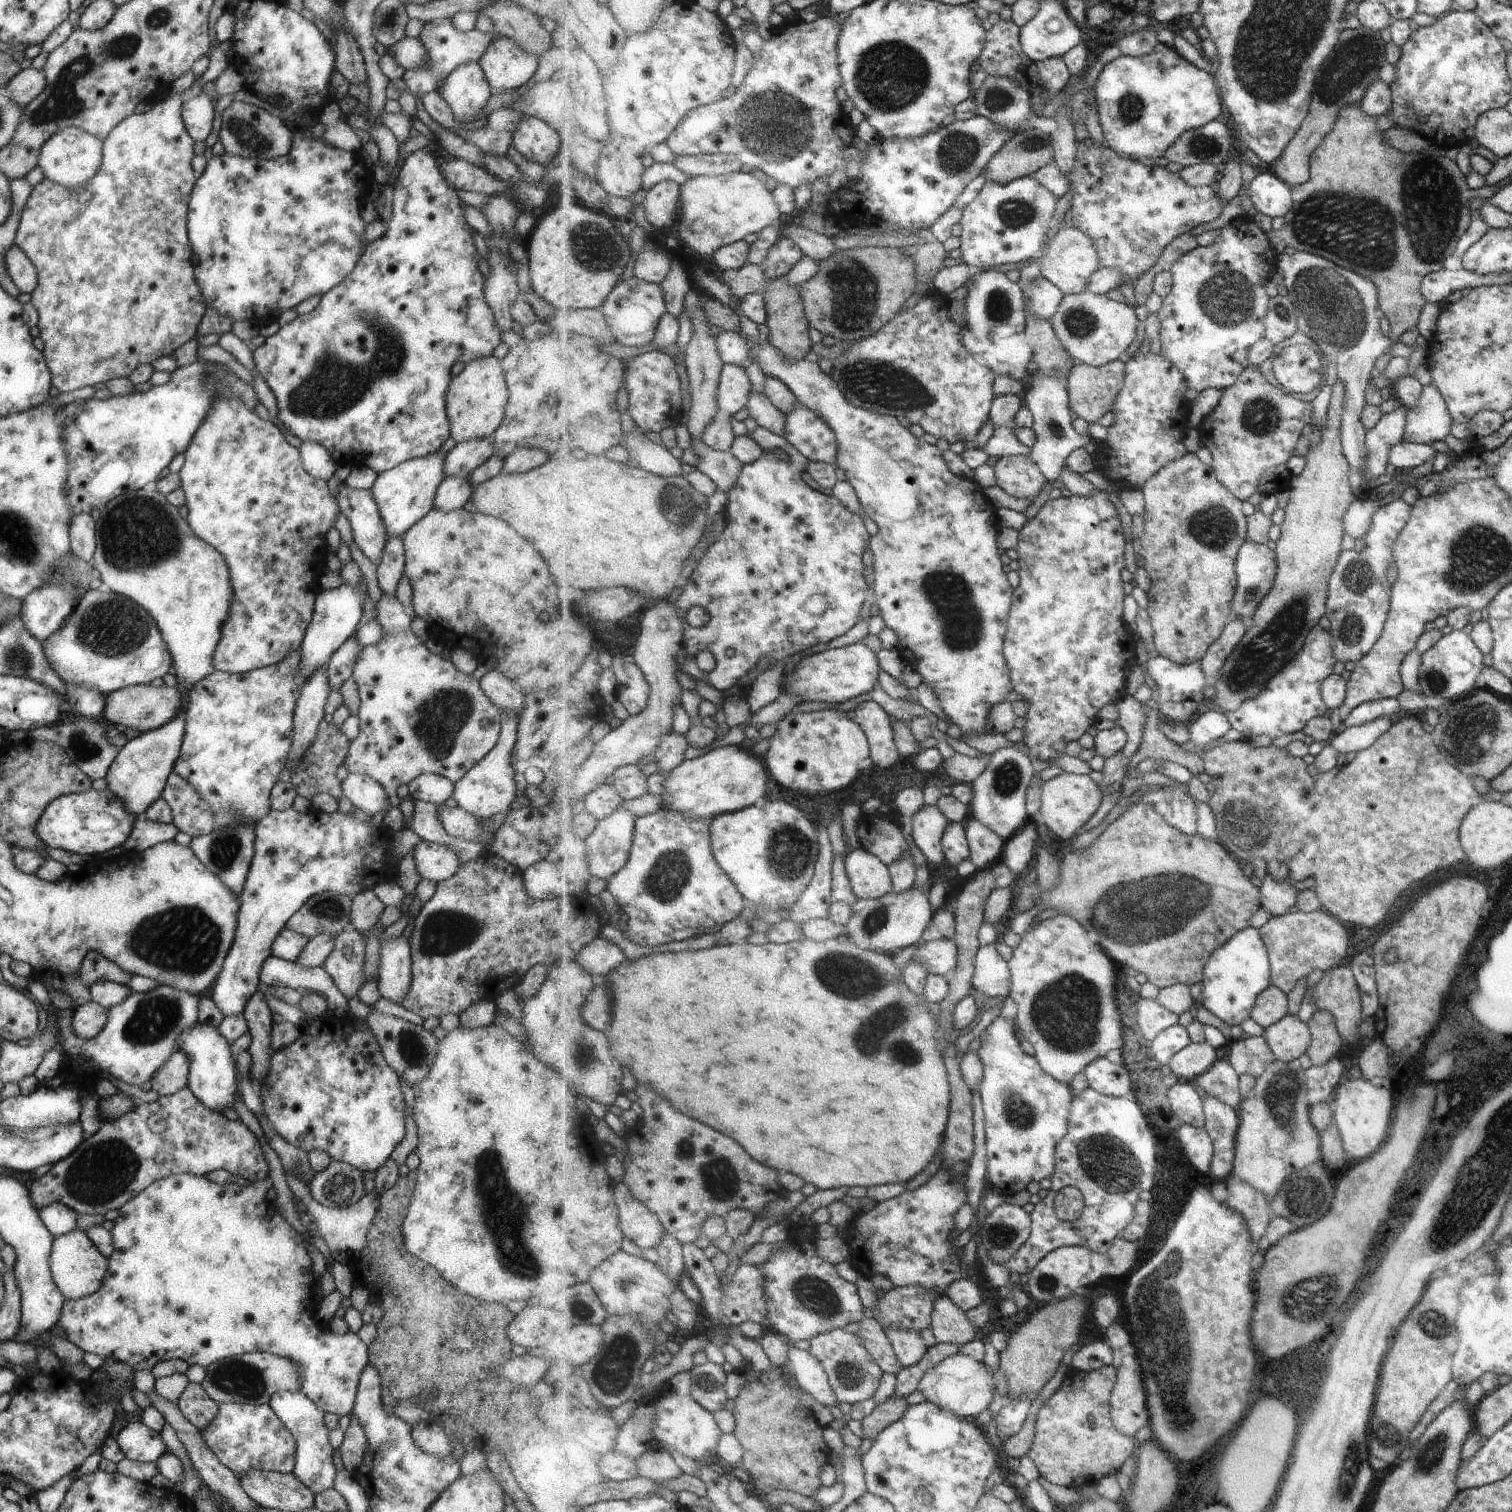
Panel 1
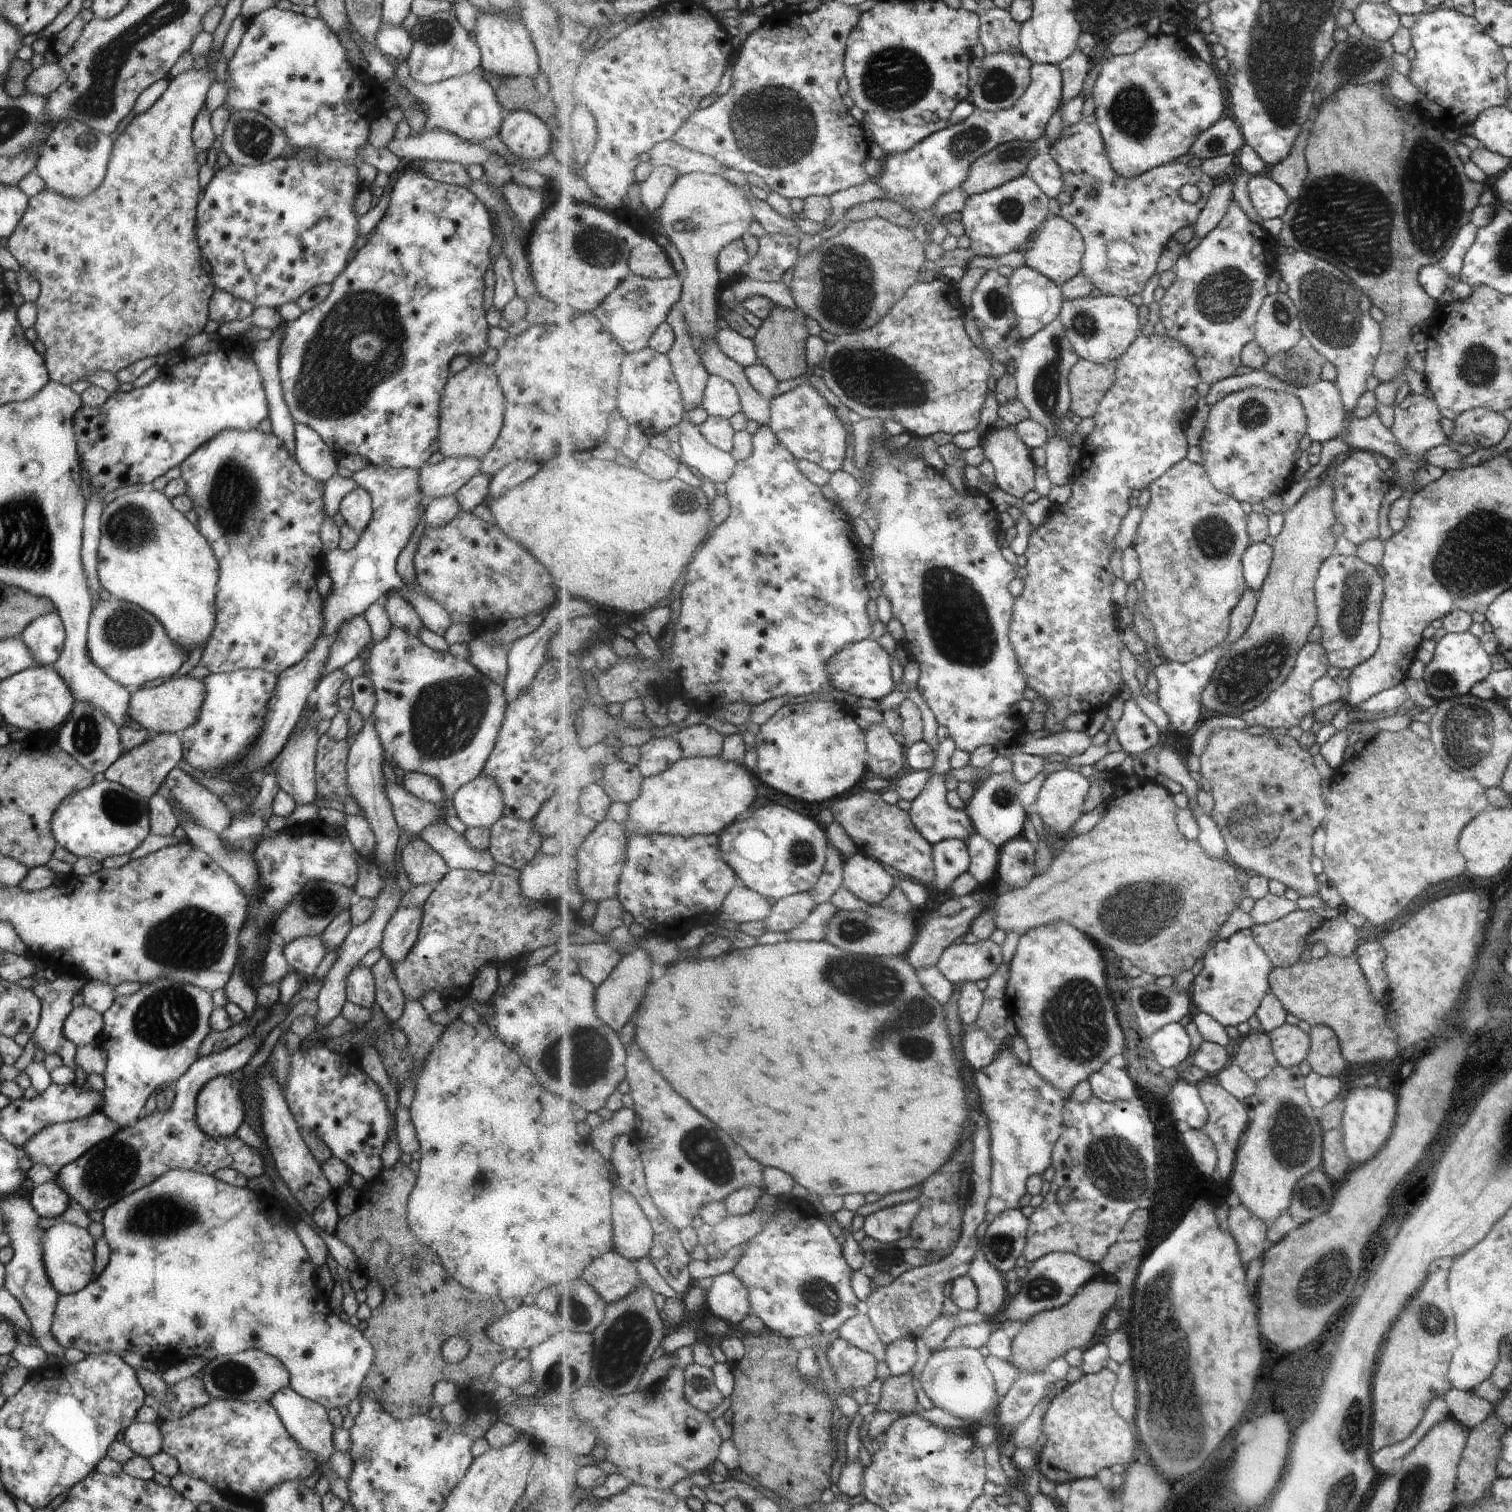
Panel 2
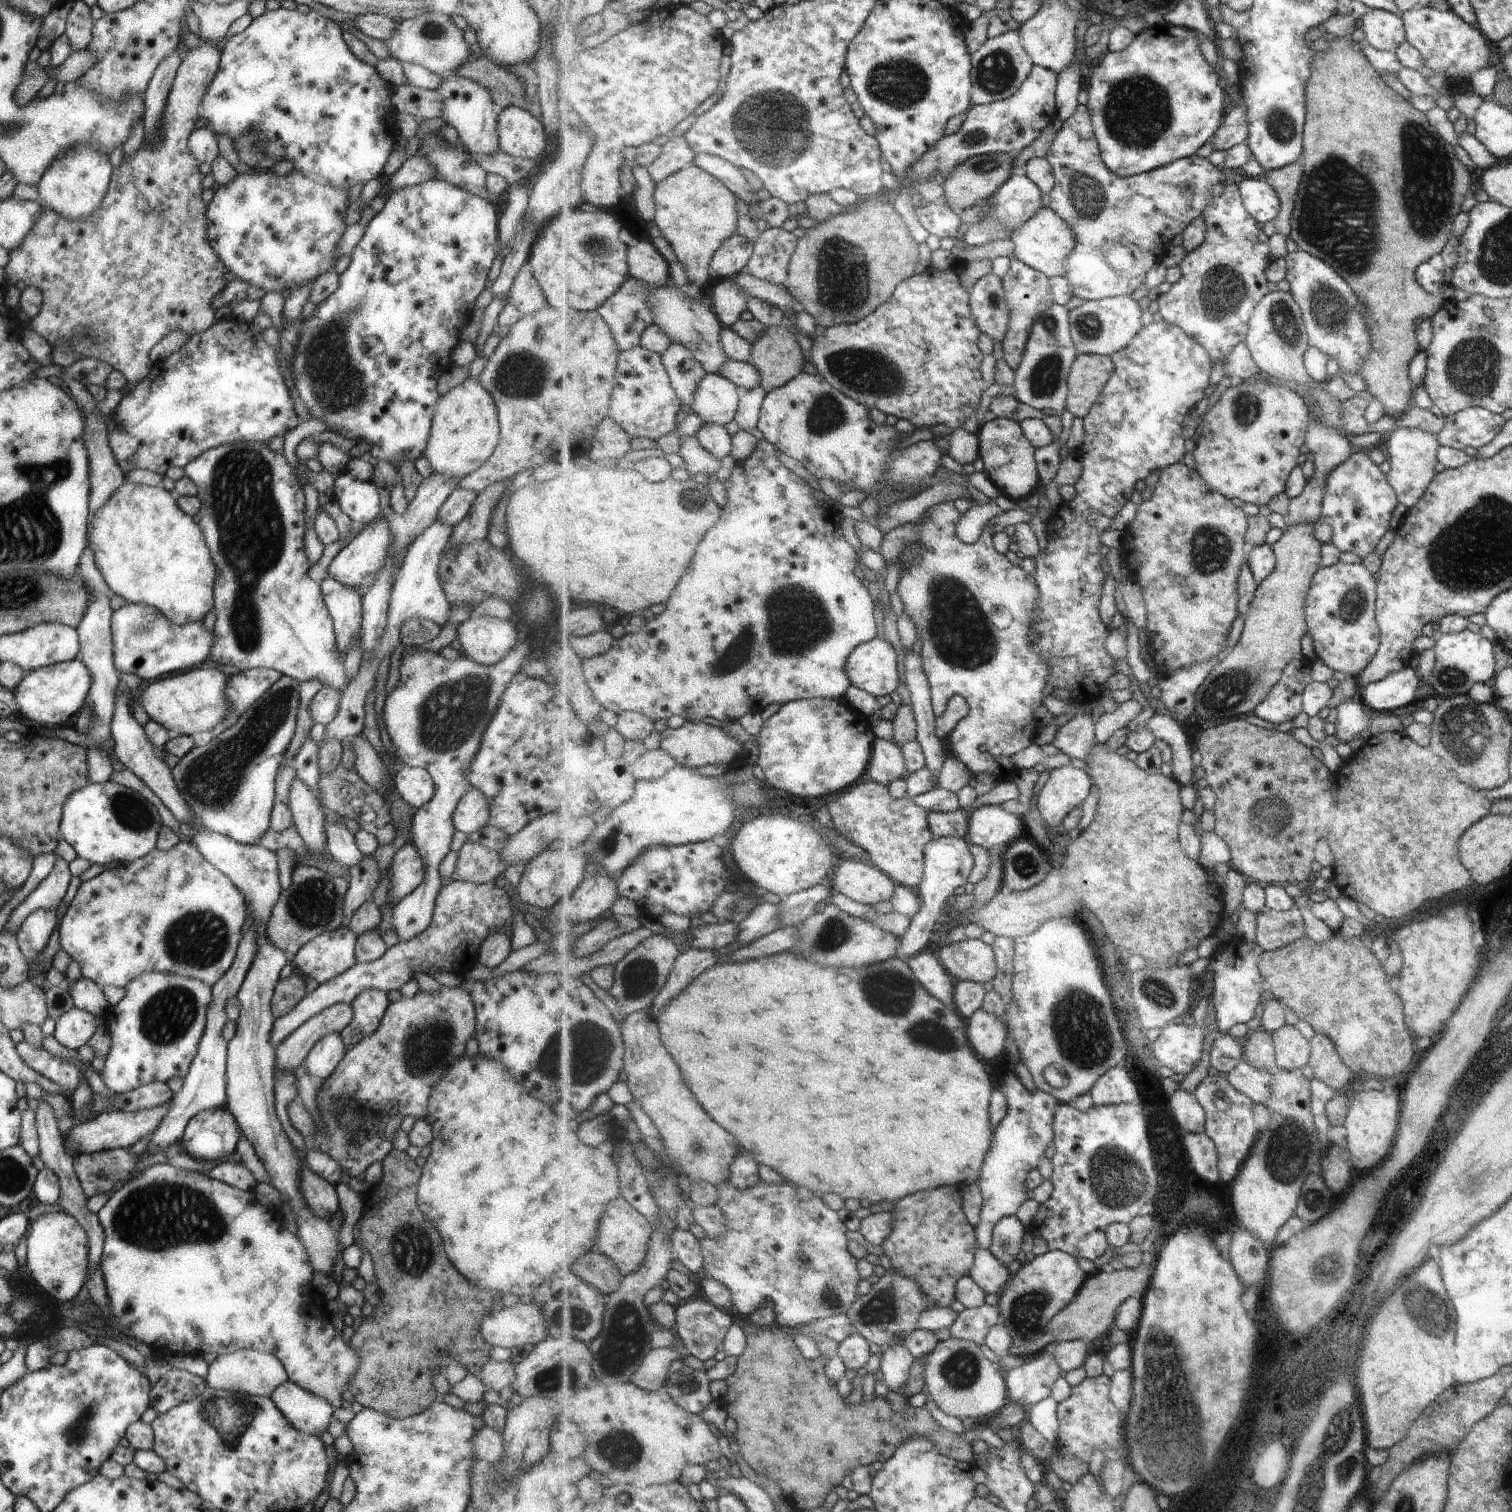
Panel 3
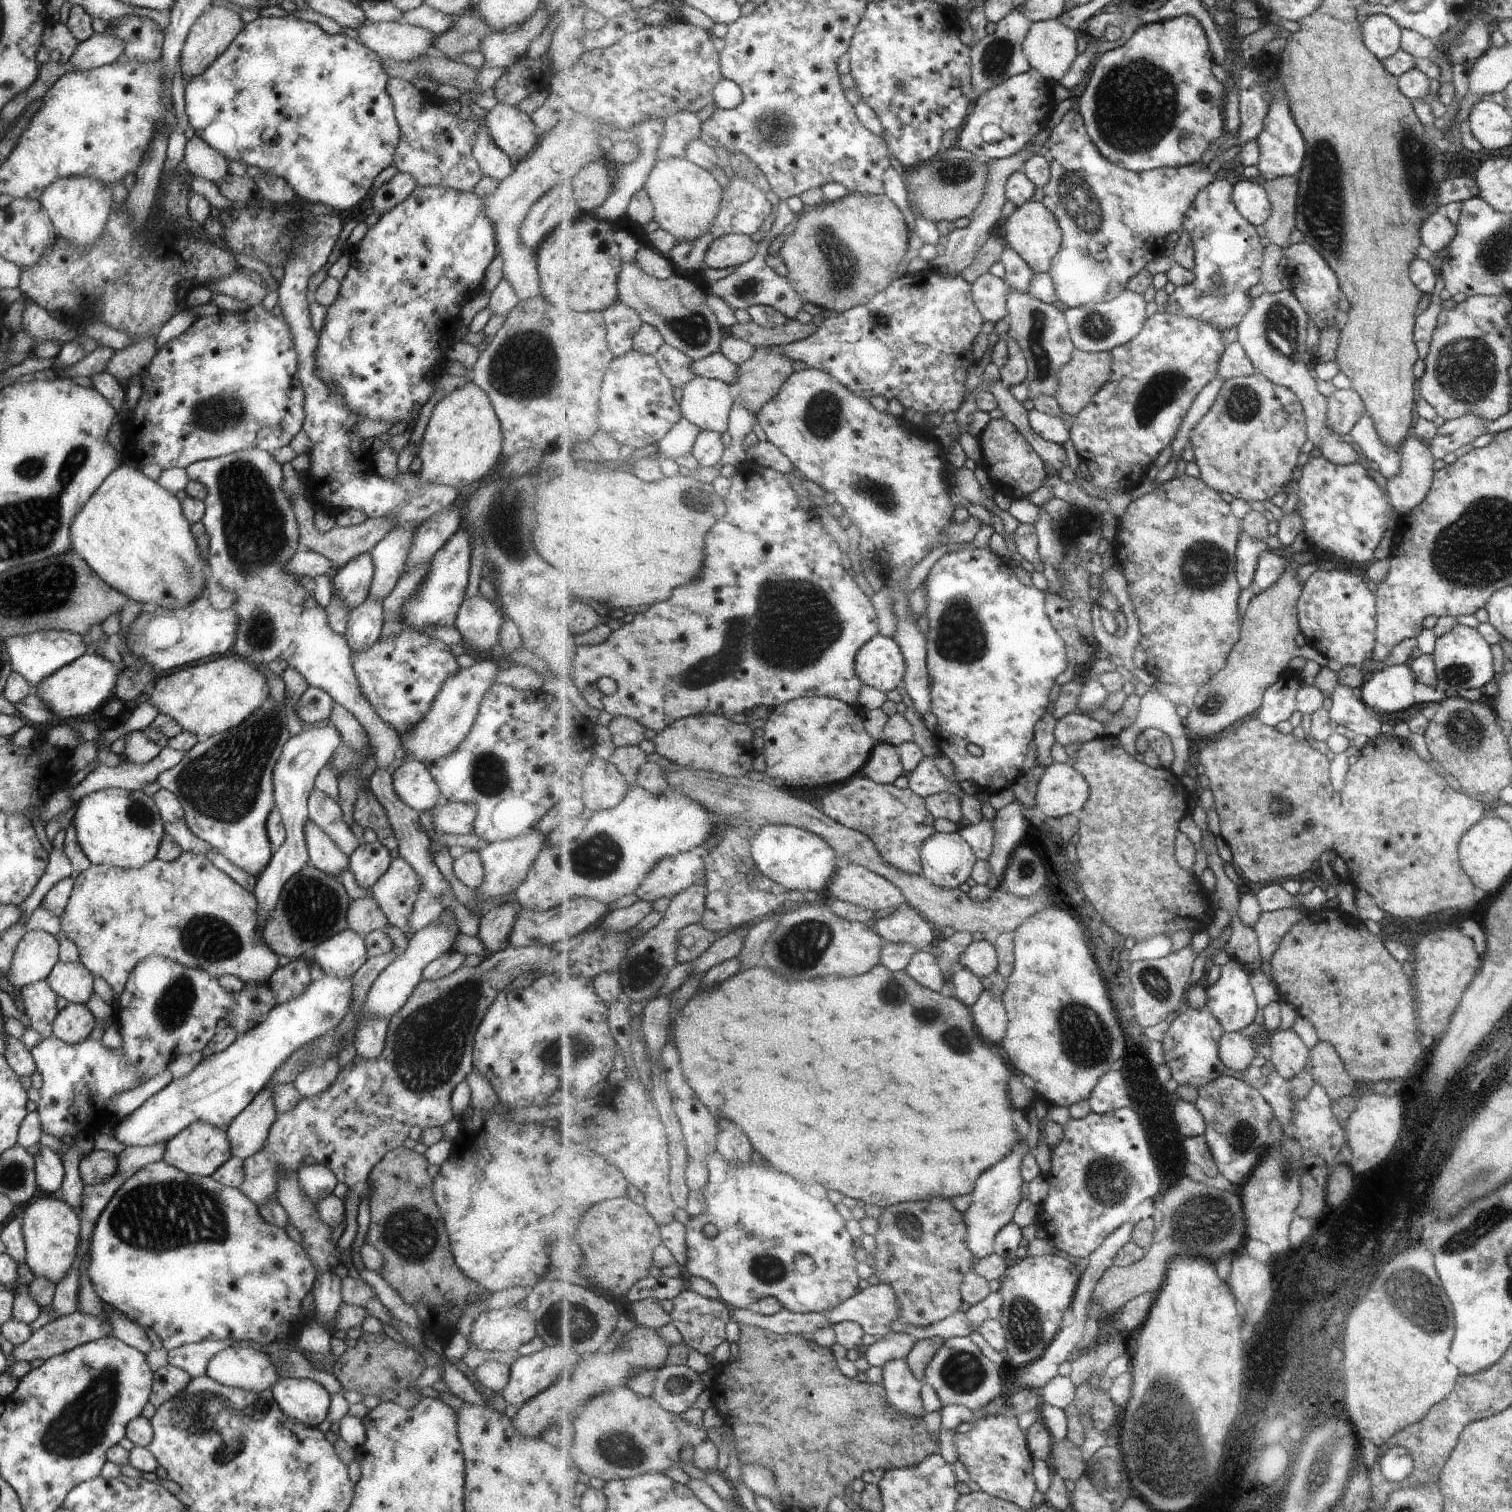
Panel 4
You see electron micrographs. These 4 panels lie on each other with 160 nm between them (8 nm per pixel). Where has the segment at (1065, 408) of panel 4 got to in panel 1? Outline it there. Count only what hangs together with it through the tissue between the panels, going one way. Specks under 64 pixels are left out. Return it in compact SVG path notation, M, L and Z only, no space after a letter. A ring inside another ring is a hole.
M1124 359L1101 367L1080 362L1075 364L1066 379L1066 386L1071 398L1071 409L1078 417L1087 420L1089 423L1097 423L1097 420L1101 420L1107 412L1115 410L1115 402L1117 402L1119 392L1125 386L1125 378L1126 364Z

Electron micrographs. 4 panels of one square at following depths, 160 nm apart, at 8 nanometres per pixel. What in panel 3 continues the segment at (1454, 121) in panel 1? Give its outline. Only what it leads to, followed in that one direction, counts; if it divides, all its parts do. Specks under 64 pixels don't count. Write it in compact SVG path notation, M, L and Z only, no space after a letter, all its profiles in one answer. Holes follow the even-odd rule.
M1426 5L1420 6L1418 9L1410 11L1401 11L1400 19L1404 28L1404 40L1407 41L1415 50L1419 51L1422 64L1429 68L1431 72L1439 72L1444 74L1445 82L1455 84L1461 87L1464 91L1458 93L1463 94L1468 88L1469 78L1481 70L1481 68L1491 67L1491 45L1486 38L1480 33L1477 27L1471 26L1463 22L1455 13L1450 10L1438 11L1433 7Z

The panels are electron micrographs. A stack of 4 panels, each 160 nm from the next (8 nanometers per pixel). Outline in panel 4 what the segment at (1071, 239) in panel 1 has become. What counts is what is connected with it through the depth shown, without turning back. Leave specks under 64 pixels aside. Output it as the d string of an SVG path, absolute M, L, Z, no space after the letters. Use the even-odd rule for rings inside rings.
M1027 202L1007 218L1004 238L1009 247L1019 254L1035 273L1050 273L1051 264L1063 246L1063 234L1057 218L1039 202Z

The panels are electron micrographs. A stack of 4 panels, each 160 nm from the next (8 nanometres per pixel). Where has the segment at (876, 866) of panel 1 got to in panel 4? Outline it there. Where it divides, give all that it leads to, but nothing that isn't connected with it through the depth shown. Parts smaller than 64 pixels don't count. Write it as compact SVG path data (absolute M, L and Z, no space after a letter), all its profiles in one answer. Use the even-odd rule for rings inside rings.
M849 863L845 868L838 868L837 874L830 881L828 888L831 895L838 900L865 908L865 910L871 910L877 919L881 918L883 913L895 913L907 906L907 898L894 883L862 865Z

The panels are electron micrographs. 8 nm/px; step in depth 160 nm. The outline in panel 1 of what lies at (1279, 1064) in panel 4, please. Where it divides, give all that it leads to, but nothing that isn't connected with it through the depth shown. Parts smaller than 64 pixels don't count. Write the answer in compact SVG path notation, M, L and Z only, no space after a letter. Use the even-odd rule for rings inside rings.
M1288 1014L1266 1028L1262 1037L1279 1061L1291 1062L1308 1051L1312 1032L1307 1022L1303 1022L1297 1015Z

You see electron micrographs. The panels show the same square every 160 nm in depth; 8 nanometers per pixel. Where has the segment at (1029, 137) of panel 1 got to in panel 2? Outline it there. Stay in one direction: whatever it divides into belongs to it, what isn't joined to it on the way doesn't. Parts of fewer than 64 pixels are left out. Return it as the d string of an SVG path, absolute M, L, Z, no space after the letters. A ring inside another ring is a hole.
M1011 141L1002 144L974 162L970 177L961 188L965 189L966 193L969 193L971 196L996 189L1009 181L1026 176L1030 168L1030 162L1033 161L1038 154L1039 150L1037 150L1037 142L1035 141Z

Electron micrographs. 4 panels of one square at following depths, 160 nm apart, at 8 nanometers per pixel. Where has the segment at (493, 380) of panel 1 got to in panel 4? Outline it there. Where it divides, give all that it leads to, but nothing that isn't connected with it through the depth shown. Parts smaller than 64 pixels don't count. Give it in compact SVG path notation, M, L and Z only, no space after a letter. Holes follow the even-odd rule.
M469 381L460 388L449 392L433 406L433 412L425 426L421 443L418 445L417 456L421 459L421 470L419 470L418 476L425 482L449 486L459 491L488 474L487 471L501 457L501 446L503 446L503 434L489 398L481 388L477 388ZM287 462L281 465L281 472L283 476L283 482L281 482L281 490L287 494L287 498L289 498L289 506L291 506L291 510L293 510L293 514L295 514L295 520L297 522L297 551L310 551L323 558L327 558L333 566L335 566L335 570L333 570L333 574L329 574L329 578L332 576L344 565L356 555L359 555L363 552L370 551L373 546L376 546L379 543L379 540L383 539L383 536L386 536L392 529L393 524L395 524L395 520L393 518L371 518L367 517L364 522L361 524L357 524L356 526L345 526L345 528L336 526L331 528L328 532L319 532L315 526L313 526L313 511L311 510L311 503L307 500L307 497L304 495L304 486L301 484L299 479L299 474L291 467L290 462Z

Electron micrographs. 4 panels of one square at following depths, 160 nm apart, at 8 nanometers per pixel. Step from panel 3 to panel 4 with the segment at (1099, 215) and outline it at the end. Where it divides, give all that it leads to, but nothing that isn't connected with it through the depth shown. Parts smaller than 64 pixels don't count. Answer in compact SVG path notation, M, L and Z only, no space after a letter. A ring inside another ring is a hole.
M1076 106L1052 130L1038 154L1049 162L1051 170L1049 184L1043 188L1042 204L1057 218L1063 234L1063 246L1051 264L1050 274L1059 302L1068 309L1108 302L1126 292L1127 284L1139 276L1149 262L1164 256L1165 238L1183 231L1183 220L1197 194L1218 180L1220 175L1211 174L1203 162L1143 173L1126 170L1104 158L1095 147Z

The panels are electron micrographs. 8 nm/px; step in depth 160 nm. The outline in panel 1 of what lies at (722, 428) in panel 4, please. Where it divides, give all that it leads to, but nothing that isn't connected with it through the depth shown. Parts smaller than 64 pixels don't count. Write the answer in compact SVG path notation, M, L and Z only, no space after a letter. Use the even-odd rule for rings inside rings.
M724 365L717 386L717 406L720 414L731 417L739 410L744 410L751 390L751 380L745 372L745 367Z

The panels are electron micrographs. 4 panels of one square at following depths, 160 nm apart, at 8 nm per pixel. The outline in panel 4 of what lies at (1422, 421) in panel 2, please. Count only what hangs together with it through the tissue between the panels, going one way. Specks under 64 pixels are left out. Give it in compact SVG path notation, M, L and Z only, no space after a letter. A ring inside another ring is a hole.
M1414 436L1397 448L1399 472L1387 480L1387 500L1399 516L1407 515L1427 495L1433 475L1433 458L1426 442Z

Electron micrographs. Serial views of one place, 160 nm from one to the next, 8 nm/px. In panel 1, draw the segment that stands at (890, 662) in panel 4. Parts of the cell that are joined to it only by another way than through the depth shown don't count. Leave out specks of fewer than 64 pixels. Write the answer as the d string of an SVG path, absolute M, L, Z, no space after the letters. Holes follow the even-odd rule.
M862 642L805 657L795 665L795 670L785 680L783 693L799 698L801 703L841 704L870 693L878 683L879 670L882 670L877 654Z

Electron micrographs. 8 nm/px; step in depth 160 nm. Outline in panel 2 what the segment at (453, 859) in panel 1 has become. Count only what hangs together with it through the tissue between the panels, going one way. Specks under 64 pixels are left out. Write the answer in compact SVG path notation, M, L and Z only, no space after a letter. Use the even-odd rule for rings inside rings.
M418 836L401 850L401 864L413 886L435 884L450 868L430 845Z

